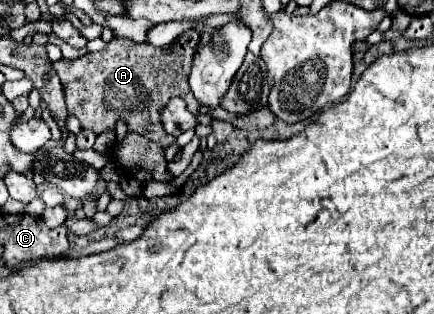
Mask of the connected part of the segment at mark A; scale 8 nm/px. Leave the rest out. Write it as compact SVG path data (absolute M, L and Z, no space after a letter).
M189 31L189 37L179 35L171 43L169 53L165 53L165 47L153 47L147 43L115 37L99 53L53 63L53 69L63 83L69 115L75 115L83 129L91 129L97 135L105 129L113 129L119 119L125 119L129 123L129 131L155 141L155 133L163 129L159 123L159 111L171 97L181 97L187 103L187 109L191 109L195 115L199 113L201 105L193 97L187 83L197 43L199 33Z

